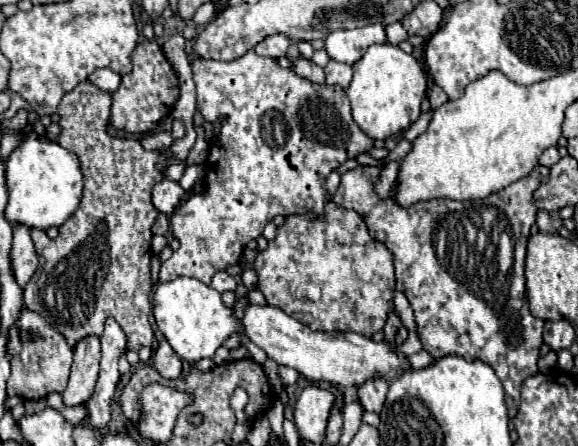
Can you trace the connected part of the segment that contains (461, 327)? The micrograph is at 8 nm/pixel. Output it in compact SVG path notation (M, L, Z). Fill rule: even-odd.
M356 167L340 177L340 185L332 201L340 207L354 209L360 213L368 225L370 235L384 243L392 255L394 255L394 267L396 267L396 281L402 281L404 295L408 297L418 325L418 335L422 341L422 347L434 357L444 355L462 355L466 359L482 359L486 361L498 375L498 379L504 385L506 393L506 407L508 415L514 417L520 405L520 387L526 377L534 375L538 371L536 361L542 345L542 325L544 321L538 321L530 315L526 299L524 297L512 297L526 293L524 289L524 257L526 257L526 241L530 235L530 227L536 221L536 207L532 203L534 189L548 177L548 167L538 167L534 173L526 175L524 179L508 185L506 189L492 193L488 197L488 203L484 201L452 201L452 199L432 199L418 203L416 207L398 207L390 197L380 201L374 193L374 183L380 175L380 167ZM508 233L512 243L512 263L502 273L500 271L500 235ZM498 297L504 297L504 303L494 305L492 301L498 301ZM510 321L516 323L520 329L520 337L512 337L514 329Z

